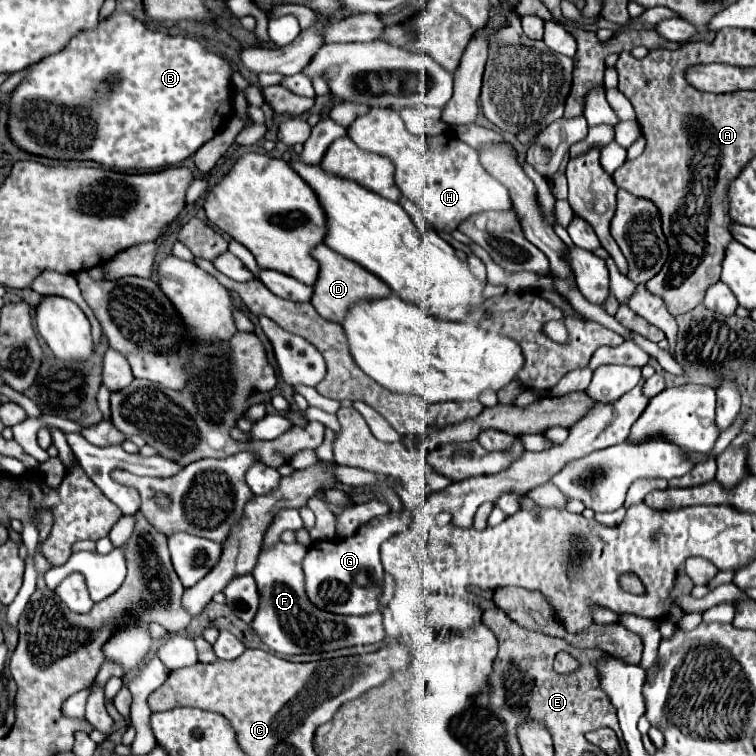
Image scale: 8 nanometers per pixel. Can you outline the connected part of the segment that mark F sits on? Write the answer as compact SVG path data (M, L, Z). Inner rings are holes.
M276 543L272 551L260 553L258 565L252 571L260 593L260 609L252 621L252 629L256 631L256 635L280 655L320 653L382 641L384 625L380 613L348 617L328 613L312 605L302 581L302 559L306 553L308 547L304 547L302 543Z

